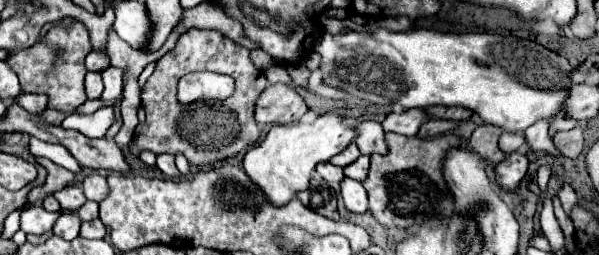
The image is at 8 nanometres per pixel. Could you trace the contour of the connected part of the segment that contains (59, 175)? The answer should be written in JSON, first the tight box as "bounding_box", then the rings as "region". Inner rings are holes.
{"bounding_box":[26,157,74,203],"region":[[[40,157],[38,163],[48,171],[46,175],[46,181],[42,187],[34,187],[30,193],[28,193],[28,201],[26,203],[36,203],[40,197],[46,197],[46,195],[54,195],[56,191],[68,187],[74,183],[74,173],[66,171],[64,167],[58,167],[56,163]]]}

